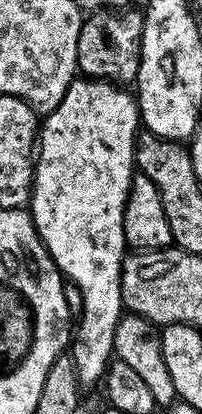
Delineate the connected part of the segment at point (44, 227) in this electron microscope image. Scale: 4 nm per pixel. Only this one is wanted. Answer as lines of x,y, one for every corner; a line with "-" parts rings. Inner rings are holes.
77,77
70,84
70,88
66,88
66,96
62,96
62,104
58,104
58,108
47,111
38,126
38,153
34,158
30,213
38,236
43,240
44,247
50,252
50,256
54,260
54,264
59,268
61,275
81,289
84,310
78,317
80,327
77,330
75,327
74,333
70,338
70,353
76,365
78,380
81,387
84,388
94,385
95,382
97,385
103,379
110,363
113,361
114,328
120,323
122,311
124,310
124,301
122,300
122,292
120,291
120,269
124,263
126,253
126,243
124,241
124,205
128,199
128,189
132,183
132,175
136,164
136,135
142,126
137,99
131,93
128,95
124,90
127,89
110,82
99,82
96,78

